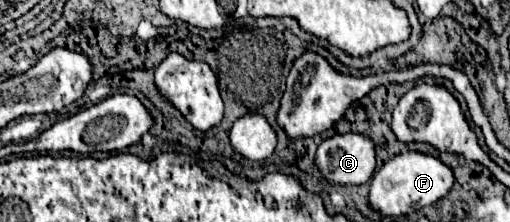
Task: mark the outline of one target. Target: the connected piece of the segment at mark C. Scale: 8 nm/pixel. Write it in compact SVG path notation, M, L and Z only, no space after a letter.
M357 132L335 134L319 144L317 166L329 182L365 184L375 172L375 142Z

